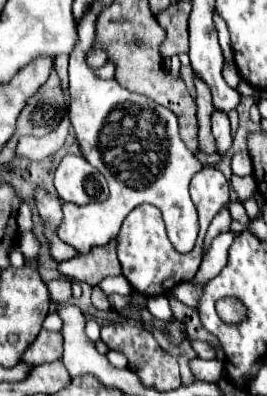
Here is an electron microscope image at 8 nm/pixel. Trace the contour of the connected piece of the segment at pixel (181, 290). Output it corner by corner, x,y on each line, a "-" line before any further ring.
184,281
182,285
176,285
176,287
170,291
170,295
178,297
178,301
182,301
184,305
196,309
198,299
200,299
200,295
202,295
202,289
204,289
204,287
194,287
192,281
188,281
188,283

